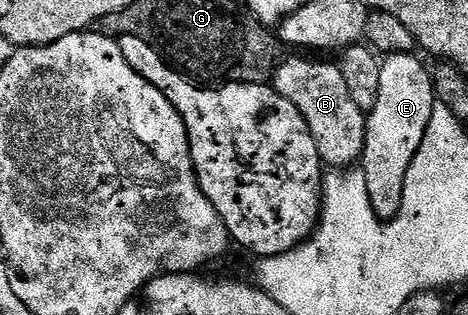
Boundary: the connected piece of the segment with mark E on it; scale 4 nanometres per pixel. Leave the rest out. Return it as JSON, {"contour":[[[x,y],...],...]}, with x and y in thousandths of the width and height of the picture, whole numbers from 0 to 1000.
{"contour":[[[887,168],[840,171],[814,194],[808,317],[782,362],[782,457],[765,527],[782,559],[791,660],[799,660],[814,698],[844,692],[859,660],[859,610],[868,610],[868,546],[876,546],[876,521],[885,521],[893,470],[902,470],[919,368],[936,333],[917,213],[906,213],[889,181]]]}

